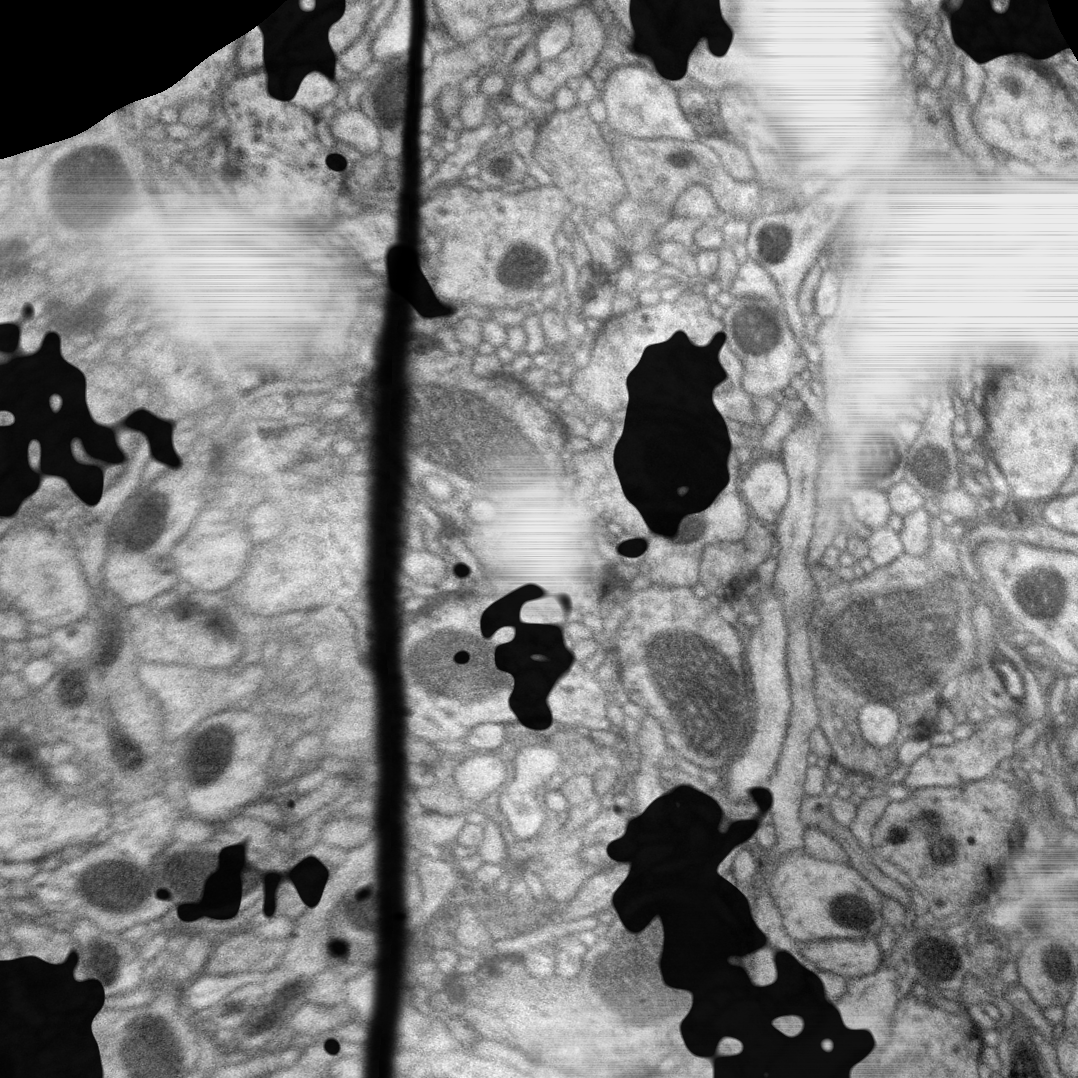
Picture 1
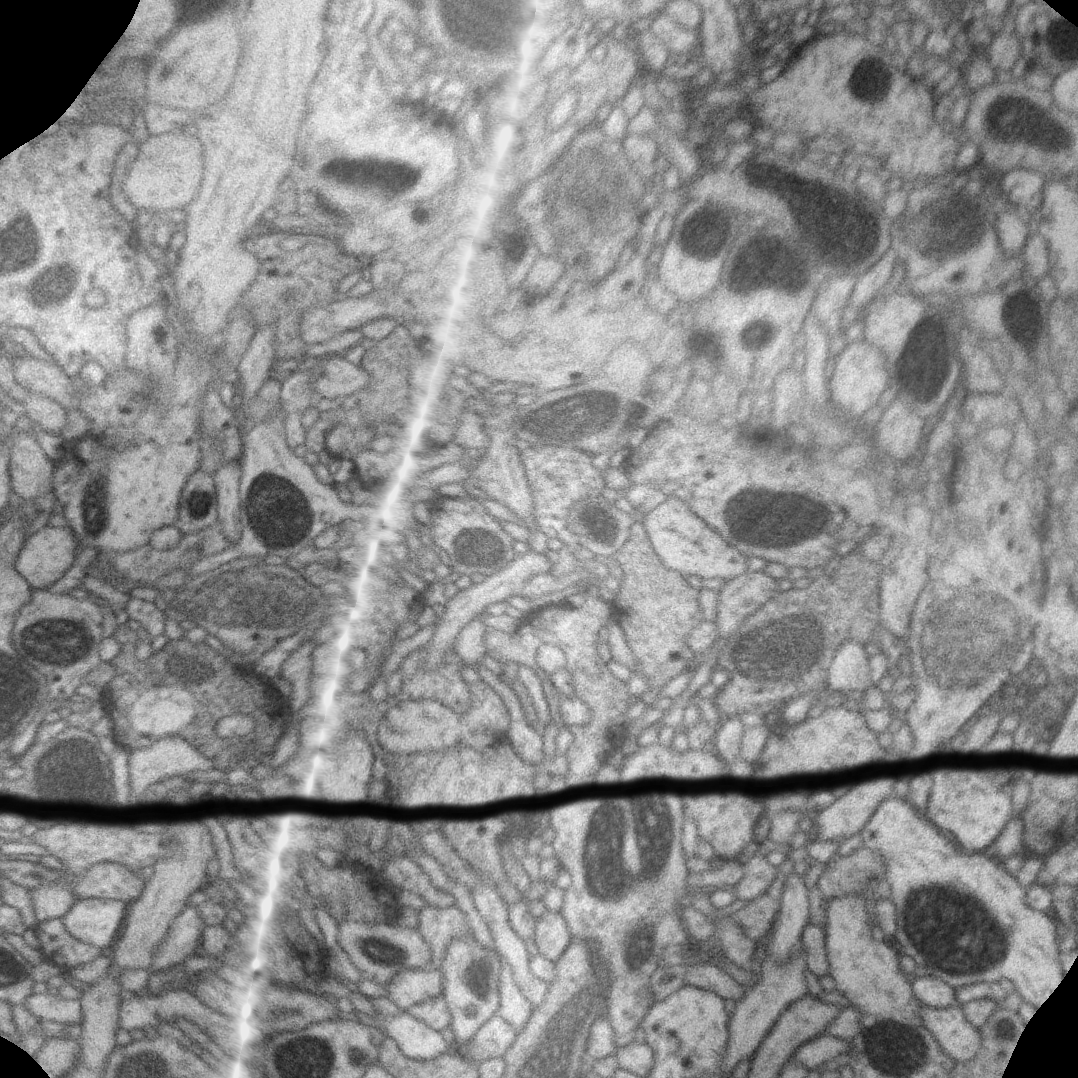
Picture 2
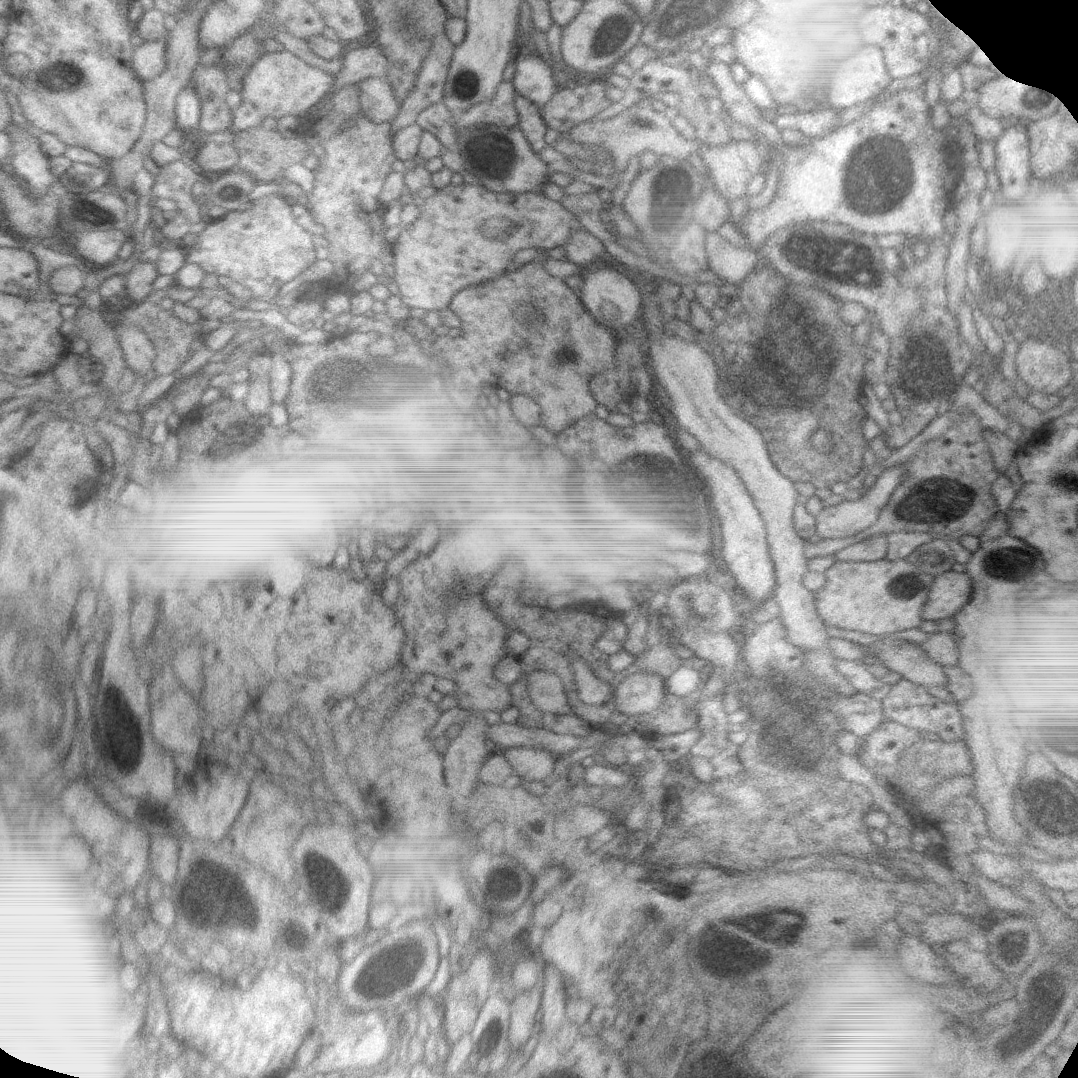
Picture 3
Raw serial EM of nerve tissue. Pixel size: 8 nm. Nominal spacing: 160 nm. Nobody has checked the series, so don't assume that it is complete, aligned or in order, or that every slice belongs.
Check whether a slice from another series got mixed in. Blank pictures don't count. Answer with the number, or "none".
none

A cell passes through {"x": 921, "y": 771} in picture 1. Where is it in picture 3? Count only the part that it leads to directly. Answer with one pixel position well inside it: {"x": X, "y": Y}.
{"x": 929, "y": 363}

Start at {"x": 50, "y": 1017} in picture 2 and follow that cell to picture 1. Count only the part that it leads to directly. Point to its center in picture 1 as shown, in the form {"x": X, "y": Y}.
{"x": 1038, "y": 412}

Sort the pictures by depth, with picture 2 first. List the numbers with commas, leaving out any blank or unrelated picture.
2, 3, 1

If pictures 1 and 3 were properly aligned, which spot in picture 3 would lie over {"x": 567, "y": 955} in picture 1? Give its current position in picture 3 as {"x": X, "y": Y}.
{"x": 724, "y": 765}

